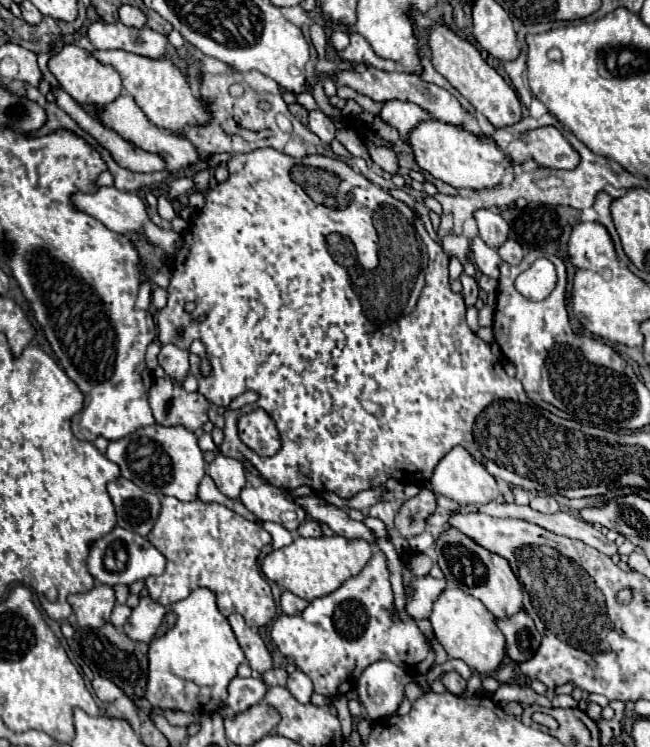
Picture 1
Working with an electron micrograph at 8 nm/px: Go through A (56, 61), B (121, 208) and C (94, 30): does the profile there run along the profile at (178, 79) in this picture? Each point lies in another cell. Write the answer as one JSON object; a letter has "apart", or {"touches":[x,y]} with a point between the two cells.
{"A":{"touches":[112,67]},"B":"apart","C":{"touches":[132,53]}}

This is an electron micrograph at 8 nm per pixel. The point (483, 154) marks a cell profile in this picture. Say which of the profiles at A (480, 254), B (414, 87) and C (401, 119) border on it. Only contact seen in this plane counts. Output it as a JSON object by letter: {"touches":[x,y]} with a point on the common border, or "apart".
{"A":"apart","B":{"touches":[459,126]},"C":{"touches":[416,127]}}

